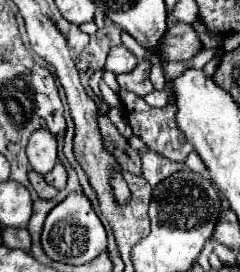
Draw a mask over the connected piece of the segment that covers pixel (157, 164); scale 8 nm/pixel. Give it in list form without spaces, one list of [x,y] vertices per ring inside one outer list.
[[[143,150],[141,152],[141,160],[143,160],[143,178],[151,184],[151,186],[157,186],[163,178],[171,176],[173,172],[177,170],[183,170],[183,164],[177,164],[177,162],[171,162],[151,150]]]

